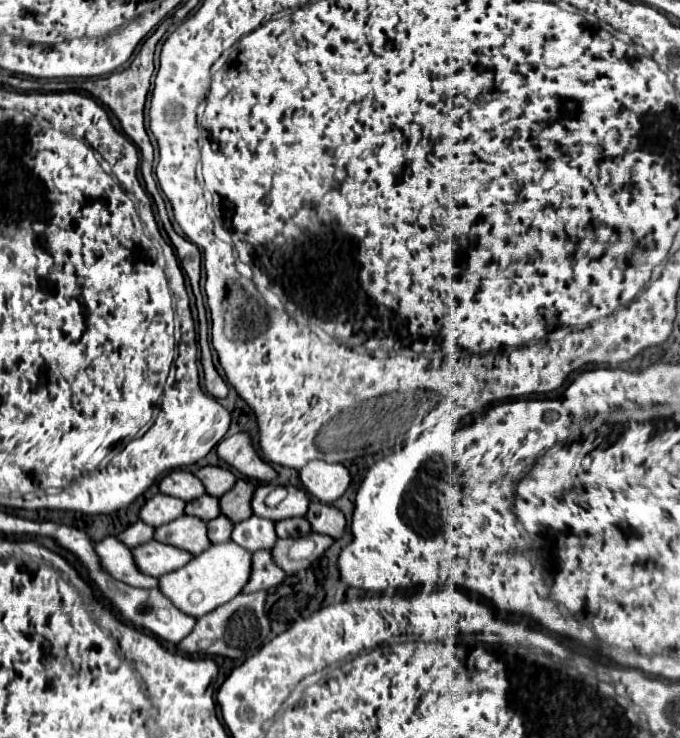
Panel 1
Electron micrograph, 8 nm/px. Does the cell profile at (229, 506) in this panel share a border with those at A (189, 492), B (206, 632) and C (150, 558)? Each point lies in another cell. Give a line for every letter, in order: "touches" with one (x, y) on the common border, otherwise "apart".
A: apart
B: apart
C: apart

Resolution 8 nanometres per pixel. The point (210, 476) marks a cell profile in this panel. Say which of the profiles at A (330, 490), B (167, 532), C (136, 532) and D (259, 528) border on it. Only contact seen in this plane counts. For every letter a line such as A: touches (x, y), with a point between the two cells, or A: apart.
A: apart
B: apart
C: apart
D: apart

